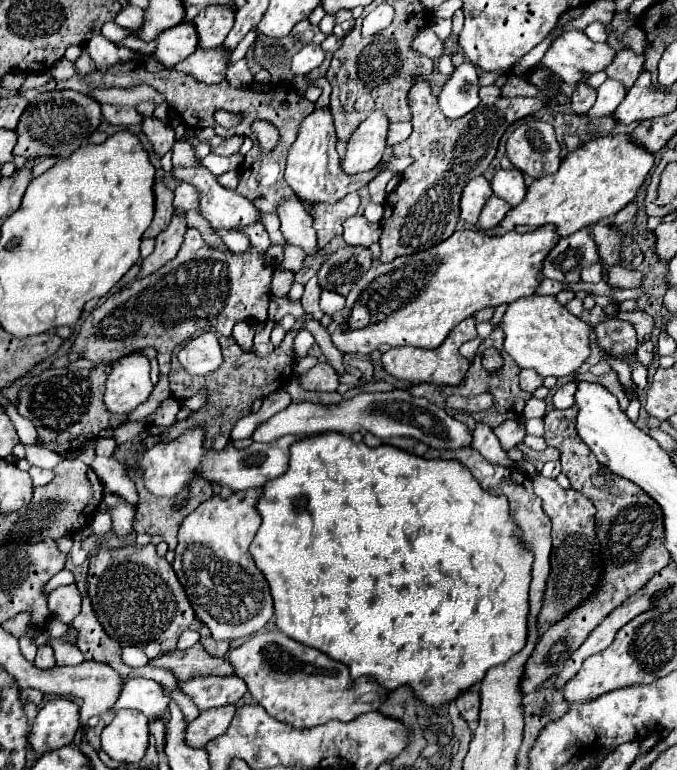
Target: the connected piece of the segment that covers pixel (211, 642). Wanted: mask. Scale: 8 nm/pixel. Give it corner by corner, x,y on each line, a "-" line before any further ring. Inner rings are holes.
206,628
206,644
204,644
206,648
204,650
208,654
212,654
212,656
224,656
228,652
228,644
230,642
218,642
218,640
214,640
212,634
210,634
210,630

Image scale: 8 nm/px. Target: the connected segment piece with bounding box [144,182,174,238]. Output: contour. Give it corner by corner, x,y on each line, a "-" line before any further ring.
162,182
154,184
154,220
146,228
144,238
156,238
162,230
168,228
168,224
172,220
172,212
174,212
172,200
174,200
172,190
168,190

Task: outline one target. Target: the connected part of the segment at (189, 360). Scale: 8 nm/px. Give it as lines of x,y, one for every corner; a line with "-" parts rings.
202,332
178,352
180,364
190,374
208,374
222,364
220,344
214,332

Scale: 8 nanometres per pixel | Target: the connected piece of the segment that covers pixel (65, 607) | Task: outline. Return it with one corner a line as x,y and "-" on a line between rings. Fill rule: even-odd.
76,584
70,586
60,586
50,592
48,596
48,608
54,614
54,618
70,624
74,620
74,614
80,612
80,602
82,596
78,594

